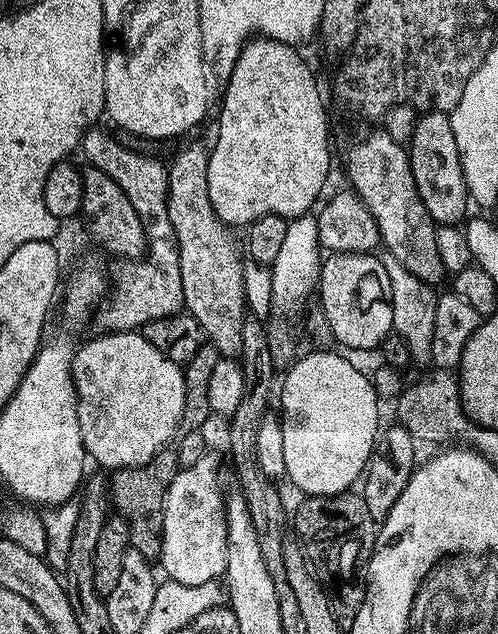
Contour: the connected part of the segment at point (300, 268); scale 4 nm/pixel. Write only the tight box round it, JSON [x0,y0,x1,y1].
[267,214,323,361]

